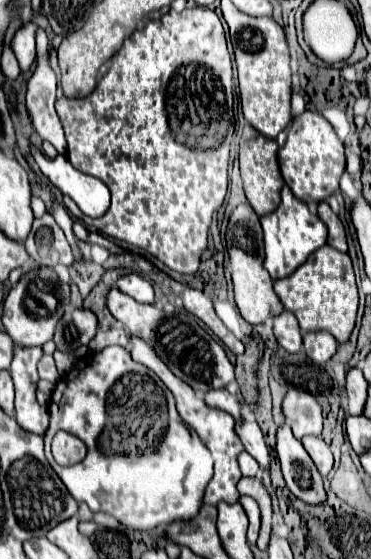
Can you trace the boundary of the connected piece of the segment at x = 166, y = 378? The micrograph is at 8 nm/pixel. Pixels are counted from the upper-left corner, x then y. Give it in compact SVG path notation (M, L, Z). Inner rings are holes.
M131 338L133 342L133 348L131 348L131 356L135 362L141 362L143 366L151 368L161 380L163 384L173 392L175 396L175 402L177 402L177 412L181 414L181 418L185 420L185 424L189 424L199 436L201 440L205 442L205 446L211 450L213 454L213 460L215 460L215 472L213 472L213 478L209 480L207 488L205 488L205 496L203 496L203 504L211 504L211 502L237 502L239 500L239 490L237 490L237 482L241 478L241 470L237 466L237 454L243 450L243 444L241 440L237 438L233 426L233 416L225 414L223 410L217 410L213 406L205 406L205 400L201 394L197 394L189 384L185 384L183 380L179 380L163 362L161 358L155 354L155 350L143 342L141 338Z

